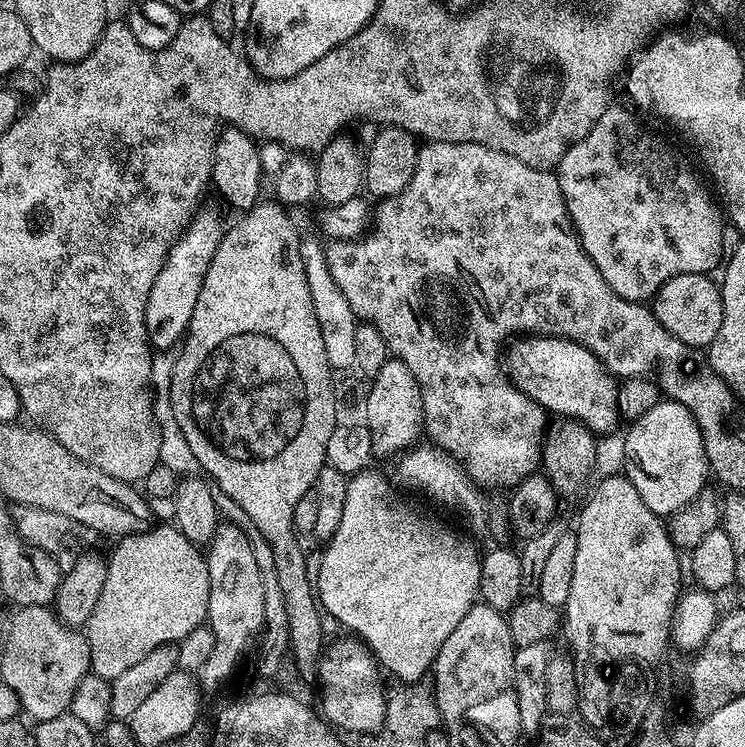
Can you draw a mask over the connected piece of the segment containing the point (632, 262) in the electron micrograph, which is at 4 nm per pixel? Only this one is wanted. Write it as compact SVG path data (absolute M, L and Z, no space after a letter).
M609 106L602 114L602 118L598 118L598 122L594 122L594 126L588 131L586 138L574 142L574 146L570 146L566 150L566 154L558 165L560 189L564 195L568 218L572 221L572 227L576 237L580 240L582 250L588 255L590 262L594 262L598 274L602 274L602 278L606 278L606 286L610 286L610 290L614 290L614 294L618 294L624 300L648 302L663 284L670 282L670 278L674 278L678 274L712 274L715 273L716 267L716 271L721 267L726 256L726 248L724 252L724 224L726 225L726 220L722 215L721 205L719 203L716 205L712 201L712 196L704 189L699 174L680 157L679 150L674 145L667 144L658 133L651 132L635 116L637 113L631 107L628 107L629 109L616 107Z

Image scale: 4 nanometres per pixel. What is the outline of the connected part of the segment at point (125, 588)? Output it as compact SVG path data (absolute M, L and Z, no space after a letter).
M153 526L147 532L121 536L116 549L107 557L106 582L86 625L90 646L91 675L111 681L130 666L135 666L150 650L163 644L176 644L190 630L201 627L208 618L210 578L205 553L189 542L175 526Z

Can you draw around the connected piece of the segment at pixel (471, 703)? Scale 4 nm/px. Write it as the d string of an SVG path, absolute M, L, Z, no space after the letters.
M483 602L473 605L436 655L434 691L441 721L465 721L473 708L487 705L499 692L507 693L516 649L507 619Z

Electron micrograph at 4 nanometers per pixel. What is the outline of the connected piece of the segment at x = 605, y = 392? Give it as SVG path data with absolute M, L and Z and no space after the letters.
M557 336L522 338L516 343L511 345L512 353L509 356L507 353L506 356L507 367L508 364L512 367L510 380L533 405L543 408L545 413L557 412L555 414L557 417L576 420L578 423L584 424L593 434L612 432L616 428L616 423L621 423L622 417L618 410L617 377L608 371L608 367L593 352L586 350L586 346L575 344L573 340L563 340Z

